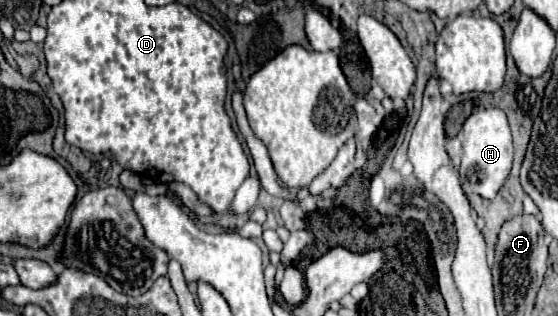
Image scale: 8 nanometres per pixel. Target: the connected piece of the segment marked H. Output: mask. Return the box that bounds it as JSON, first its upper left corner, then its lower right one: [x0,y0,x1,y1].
[460,107,512,199]

